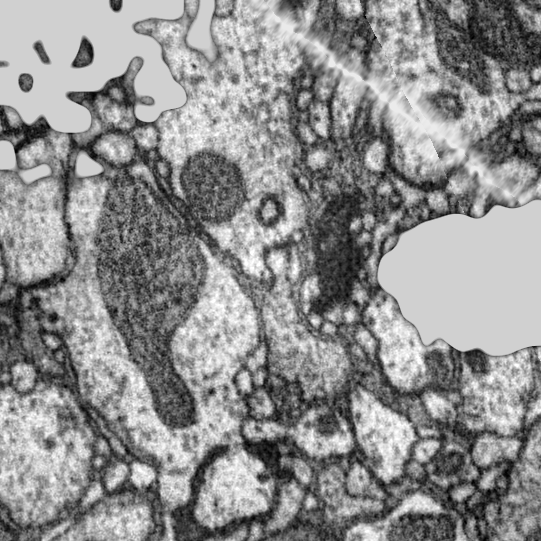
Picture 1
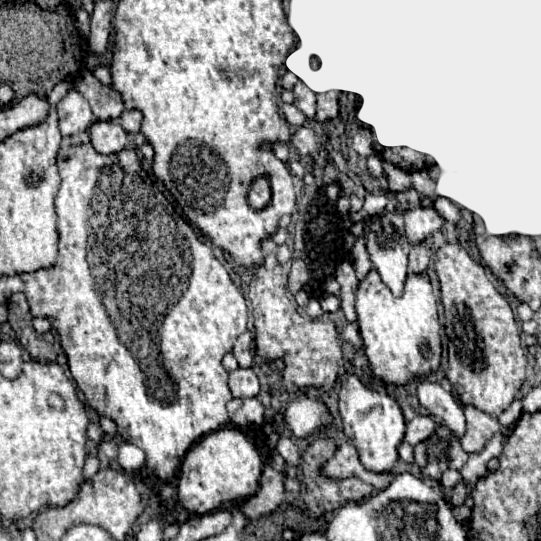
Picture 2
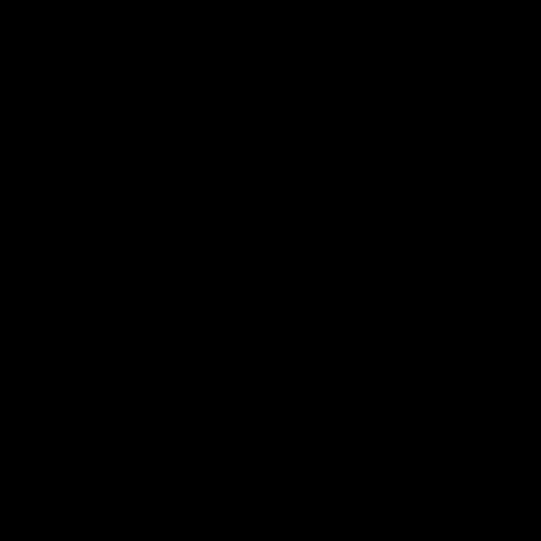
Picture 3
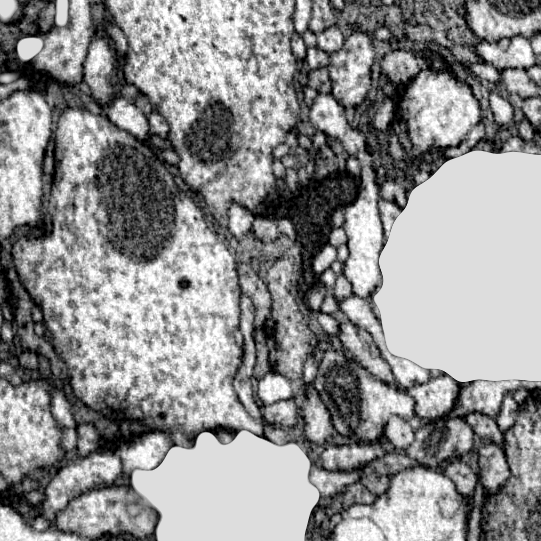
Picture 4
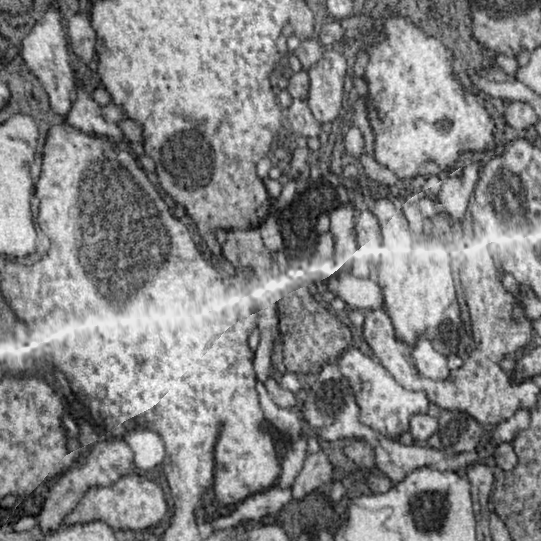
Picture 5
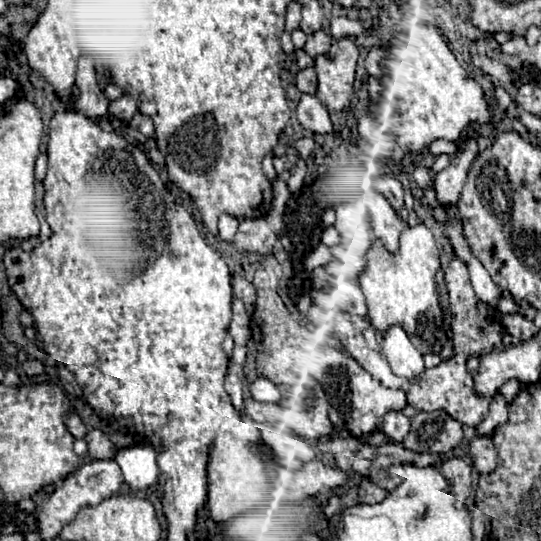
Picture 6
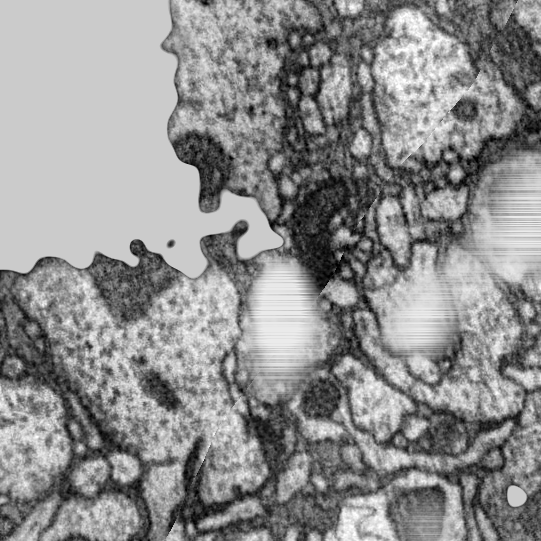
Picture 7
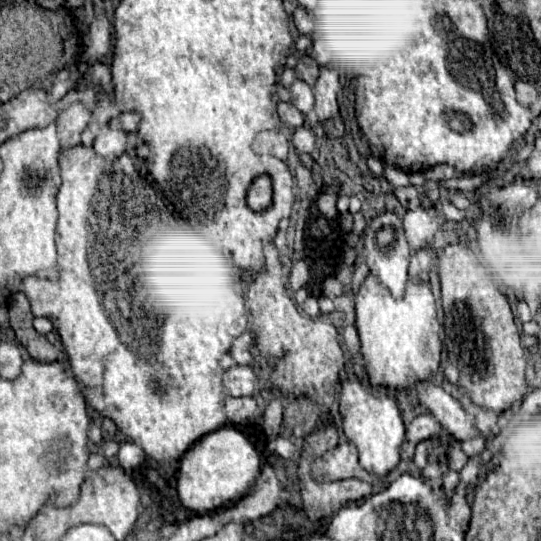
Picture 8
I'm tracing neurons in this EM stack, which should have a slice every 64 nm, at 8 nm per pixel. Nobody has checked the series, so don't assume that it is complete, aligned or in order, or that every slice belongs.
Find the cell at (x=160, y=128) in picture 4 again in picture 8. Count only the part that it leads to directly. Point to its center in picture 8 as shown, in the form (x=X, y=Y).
(x=129, y=121)

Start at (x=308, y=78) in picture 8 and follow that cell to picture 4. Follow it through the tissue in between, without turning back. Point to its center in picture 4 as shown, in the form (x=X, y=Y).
(x=319, y=80)

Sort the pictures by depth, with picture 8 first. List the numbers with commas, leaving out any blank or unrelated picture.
8, 2, 1, 7, 5, 6, 4

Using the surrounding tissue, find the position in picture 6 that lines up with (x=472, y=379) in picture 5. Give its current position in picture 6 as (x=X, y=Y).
(x=448, y=379)

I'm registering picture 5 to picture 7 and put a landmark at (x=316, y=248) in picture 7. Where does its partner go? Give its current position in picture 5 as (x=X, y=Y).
(x=305, y=252)

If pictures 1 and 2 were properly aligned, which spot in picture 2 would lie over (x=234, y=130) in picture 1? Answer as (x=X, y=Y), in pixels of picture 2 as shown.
(x=223, y=113)

